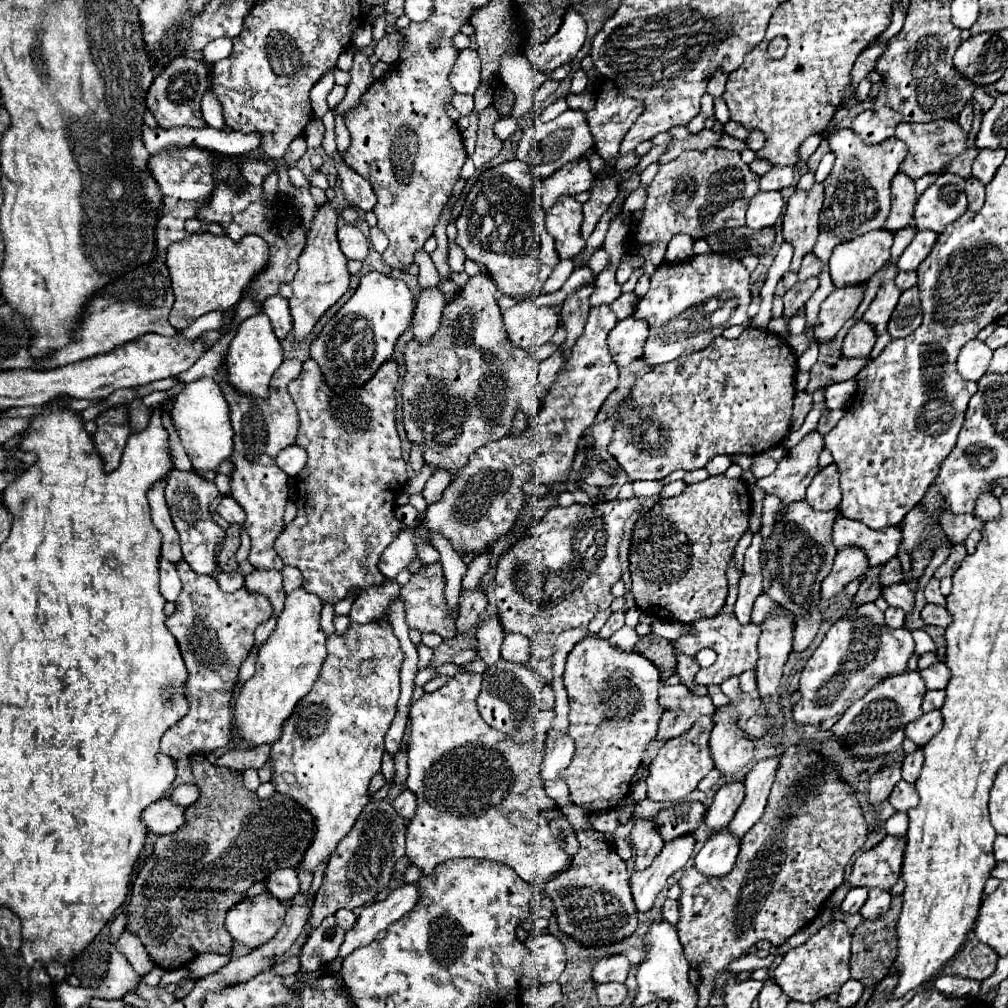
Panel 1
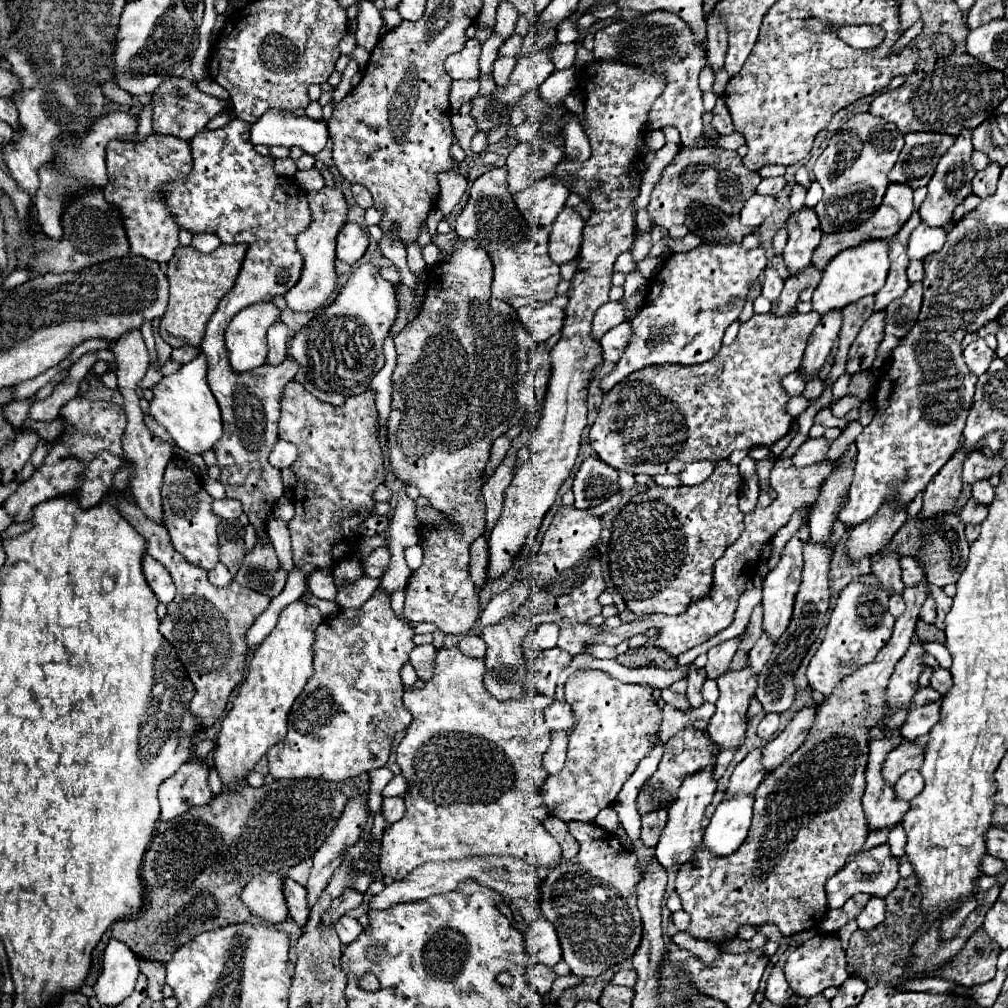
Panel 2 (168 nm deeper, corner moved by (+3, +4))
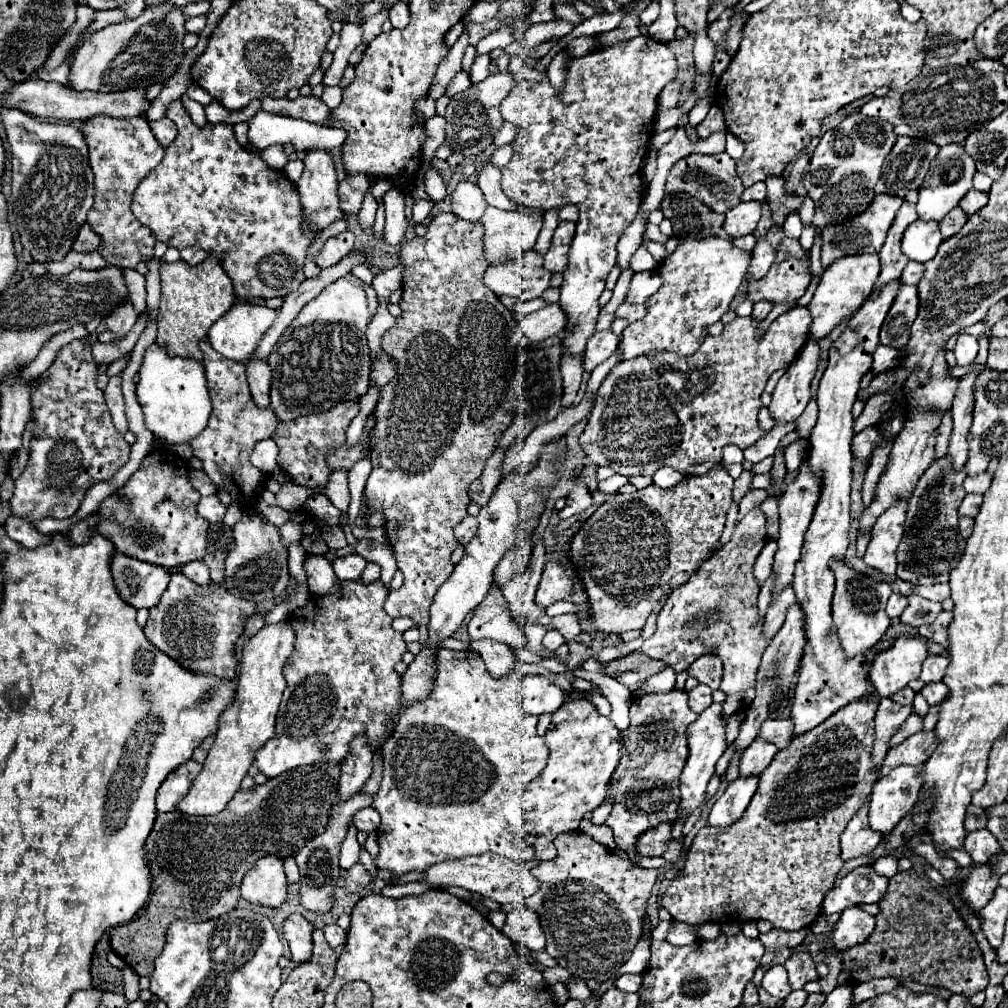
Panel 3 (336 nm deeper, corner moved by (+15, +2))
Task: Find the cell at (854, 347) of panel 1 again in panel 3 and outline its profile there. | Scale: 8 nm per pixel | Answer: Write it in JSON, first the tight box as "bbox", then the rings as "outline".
{"bbox":[790,282,900,736],"outline":[[[892,282],[884,286],[884,290],[880,290],[880,294],[876,294],[874,300],[864,302],[864,306],[860,306],[860,310],[850,318],[846,330],[830,348],[828,368],[818,384],[818,394],[816,394],[818,420],[810,436],[808,466],[812,474],[820,478],[822,486],[820,486],[820,496],[812,522],[804,534],[802,554],[800,560],[796,562],[796,572],[794,572],[794,592],[796,598],[800,600],[800,606],[804,606],[806,612],[806,638],[808,638],[800,662],[800,676],[794,694],[794,704],[790,708],[794,736],[812,730],[820,722],[824,722],[824,718],[828,718],[834,710],[840,710],[840,706],[868,694],[866,656],[860,654],[860,658],[844,658],[840,644],[836,642],[836,638],[832,638],[830,602],[834,592],[834,574],[830,562],[844,558],[844,552],[848,548],[850,482],[852,482],[850,440],[854,436],[852,432],[854,420],[850,410],[858,394],[858,384],[872,366],[872,354],[878,346],[878,332],[886,318],[888,306],[892,304],[892,298],[896,296],[898,286],[900,282]]]}

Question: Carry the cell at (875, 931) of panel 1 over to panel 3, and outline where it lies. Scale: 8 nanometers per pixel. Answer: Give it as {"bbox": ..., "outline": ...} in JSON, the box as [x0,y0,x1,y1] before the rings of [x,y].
{"bbox":[840,870,988,998],"outline":[[[906,870],[892,876],[888,892],[878,902],[878,908],[880,912],[876,914],[872,936],[840,954],[842,970],[848,972],[850,984],[856,986],[886,976],[912,978],[920,984],[948,988],[966,998],[988,986],[988,972],[972,930],[966,926],[956,906],[932,886],[926,874]]]}

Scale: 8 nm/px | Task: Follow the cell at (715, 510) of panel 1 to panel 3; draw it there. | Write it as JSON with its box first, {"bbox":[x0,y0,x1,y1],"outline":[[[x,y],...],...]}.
{"bbox":[570,464,734,634],"outline":[[[716,464],[706,474],[688,476],[682,484],[670,490],[662,490],[652,484],[634,494],[616,494],[584,522],[584,526],[572,538],[570,556],[588,592],[594,632],[622,634],[628,630],[642,630],[662,596],[690,580],[690,576],[720,544],[726,512],[732,500],[732,482],[734,480],[728,470],[722,464]]]}

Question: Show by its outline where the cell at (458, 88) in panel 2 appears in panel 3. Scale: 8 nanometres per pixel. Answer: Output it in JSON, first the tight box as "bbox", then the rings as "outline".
{"bbox":[446,72,472,98],"outline":[[[460,72],[460,74],[456,74],[456,78],[448,84],[448,88],[446,88],[446,96],[452,98],[452,96],[464,92],[470,84],[472,84],[472,82],[470,82],[470,76],[468,76],[466,72]]]}

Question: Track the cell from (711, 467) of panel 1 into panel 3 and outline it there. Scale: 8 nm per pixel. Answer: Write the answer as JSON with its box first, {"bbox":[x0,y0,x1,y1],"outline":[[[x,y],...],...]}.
{"bbox":[652,468,686,488],"outline":[[[660,468],[652,478],[654,478],[654,484],[660,488],[672,488],[672,486],[678,486],[682,480],[686,480],[684,474],[674,472],[672,468]]]}

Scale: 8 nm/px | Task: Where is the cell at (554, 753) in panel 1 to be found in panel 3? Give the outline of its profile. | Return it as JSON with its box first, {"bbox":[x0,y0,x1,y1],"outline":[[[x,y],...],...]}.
{"bbox":[522,676,564,716],"outline":[[[524,676],[522,678],[522,690],[524,690],[524,706],[530,714],[542,716],[556,712],[564,702],[564,690],[556,688],[552,682],[548,682],[542,676]]]}

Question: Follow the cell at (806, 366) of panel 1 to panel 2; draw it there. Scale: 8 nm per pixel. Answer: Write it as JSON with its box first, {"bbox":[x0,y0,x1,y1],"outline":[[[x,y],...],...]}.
{"bbox":[812,240,890,314],"outline":[[[870,240],[870,242],[864,242],[856,248],[848,248],[848,250],[840,252],[826,266],[824,276],[814,292],[814,298],[812,298],[814,310],[818,314],[842,310],[844,306],[860,300],[862,296],[876,294],[886,282],[888,268],[890,268],[890,260],[888,260],[888,242],[886,240]]]}

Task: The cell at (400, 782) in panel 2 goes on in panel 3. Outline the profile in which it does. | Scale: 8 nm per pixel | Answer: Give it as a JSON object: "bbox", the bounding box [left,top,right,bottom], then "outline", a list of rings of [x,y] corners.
{"bbox":[296,792,374,912],"outline":[[[360,792],[356,798],[352,798],[352,802],[344,802],[344,810],[340,810],[340,818],[332,818],[332,810],[330,810],[330,822],[324,834],[316,836],[312,842],[308,842],[308,846],[304,846],[298,854],[296,854],[296,864],[300,868],[302,880],[300,880],[300,902],[304,908],[312,910],[312,912],[326,912],[332,908],[332,892],[336,886],[336,880],[340,878],[340,866],[338,866],[338,854],[340,854],[340,844],[346,836],[348,824],[352,820],[352,816],[362,810],[364,806],[372,806],[374,802],[374,794],[364,794]]]}

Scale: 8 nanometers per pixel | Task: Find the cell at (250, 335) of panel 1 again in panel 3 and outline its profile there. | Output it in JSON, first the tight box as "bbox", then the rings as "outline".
{"bbox":[208,302,276,362],"outline":[[[236,302],[222,318],[218,318],[218,322],[212,324],[212,328],[208,330],[208,342],[224,358],[230,358],[236,362],[246,362],[258,348],[264,332],[272,326],[274,318],[276,318],[276,310],[272,310],[268,306]]]}

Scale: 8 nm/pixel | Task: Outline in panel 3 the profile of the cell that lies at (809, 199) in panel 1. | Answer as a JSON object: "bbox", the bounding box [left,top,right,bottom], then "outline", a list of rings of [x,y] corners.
{"bbox":[748,238,810,302],"outline":[[[784,238],[776,252],[776,260],[768,274],[748,286],[748,300],[792,302],[798,300],[810,284],[810,258],[802,244],[794,238]]]}

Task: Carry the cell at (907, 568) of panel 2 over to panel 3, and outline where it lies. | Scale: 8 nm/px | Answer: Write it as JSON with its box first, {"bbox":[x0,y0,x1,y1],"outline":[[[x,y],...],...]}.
{"bbox":[912,584,950,600],"outline":[[[912,584],[912,592],[930,600],[944,600],[950,596],[950,586],[948,584],[934,584],[934,586],[920,586],[920,584]]]}

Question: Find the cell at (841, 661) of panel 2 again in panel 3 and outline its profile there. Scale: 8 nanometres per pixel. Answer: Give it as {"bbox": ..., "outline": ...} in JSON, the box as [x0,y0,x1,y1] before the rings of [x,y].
{"bbox":[832,562,892,656],"outline":[[[832,562],[832,570],[836,574],[836,590],[832,600],[832,620],[836,626],[838,642],[846,656],[858,656],[868,652],[888,630],[890,618],[884,612],[884,602],[888,602],[888,596],[892,594],[892,588],[886,580],[874,580],[868,578],[842,562]]]}

